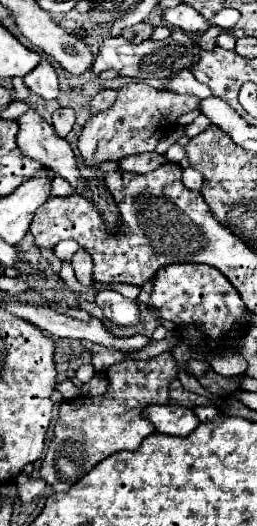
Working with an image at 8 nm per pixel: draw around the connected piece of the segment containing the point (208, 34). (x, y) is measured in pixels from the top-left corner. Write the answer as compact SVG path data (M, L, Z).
M210 26L204 34L192 34L192 36L194 36L196 44L200 44L202 50L210 50L210 48L216 48L216 38L220 32L226 32L226 30L218 28L218 26Z

